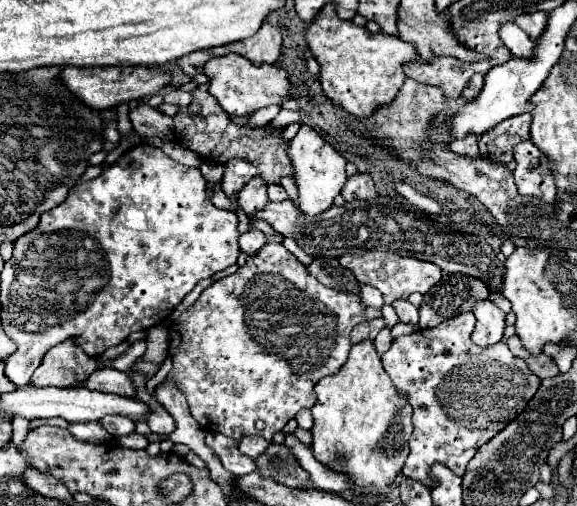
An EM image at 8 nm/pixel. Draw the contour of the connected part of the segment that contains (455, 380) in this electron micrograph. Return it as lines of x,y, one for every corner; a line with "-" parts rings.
472,312
460,314
442,322
436,328
426,328
396,338
390,350
382,356
384,370
390,374
392,384
396,386
398,394
408,396
408,404
414,410
412,412
414,432
408,442
410,456
402,468
402,474
426,484
428,488
430,484
434,484
434,480
428,478
428,468
432,468
434,464
444,464
456,476
464,476
466,464
474,458
478,448
488,440
492,440
498,432
502,432
502,428
506,428
506,424
526,408
526,404
532,400
540,384
540,378
530,372
524,360
512,356
512,352
504,342
488,348
474,346
470,340
472,330
474,330

